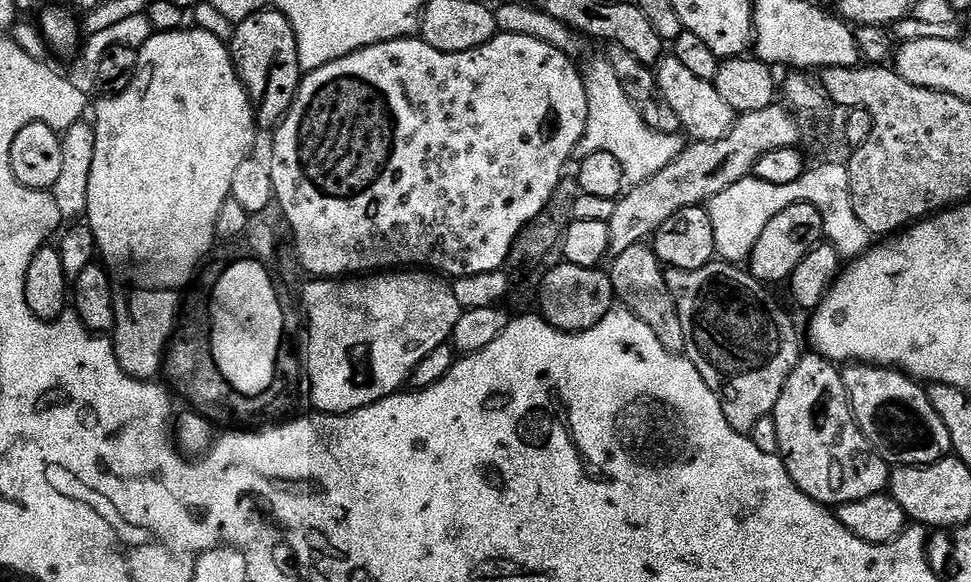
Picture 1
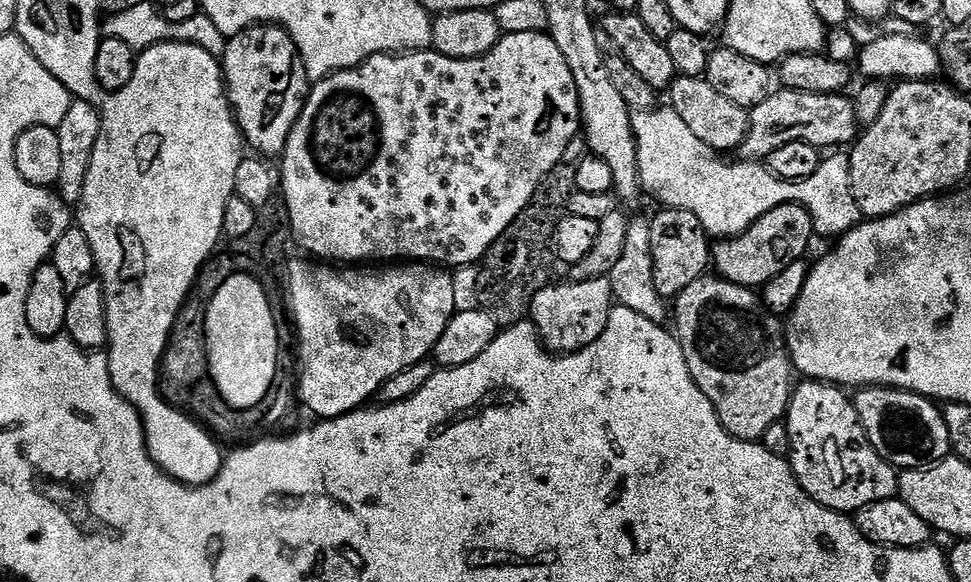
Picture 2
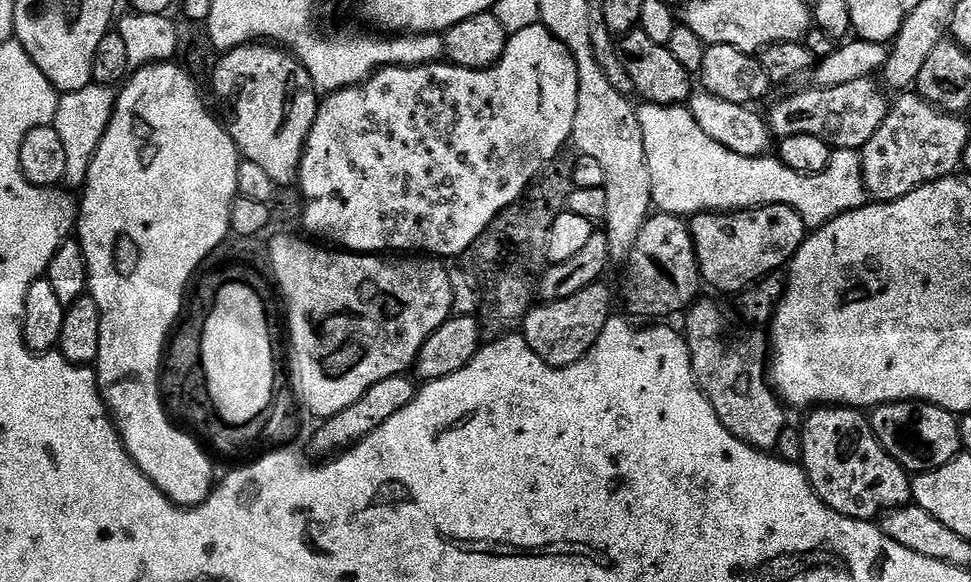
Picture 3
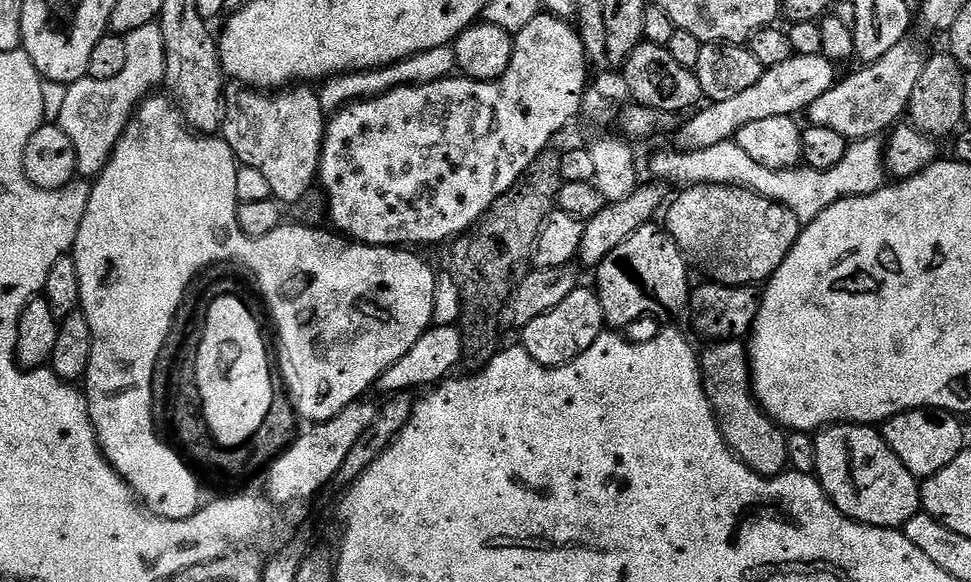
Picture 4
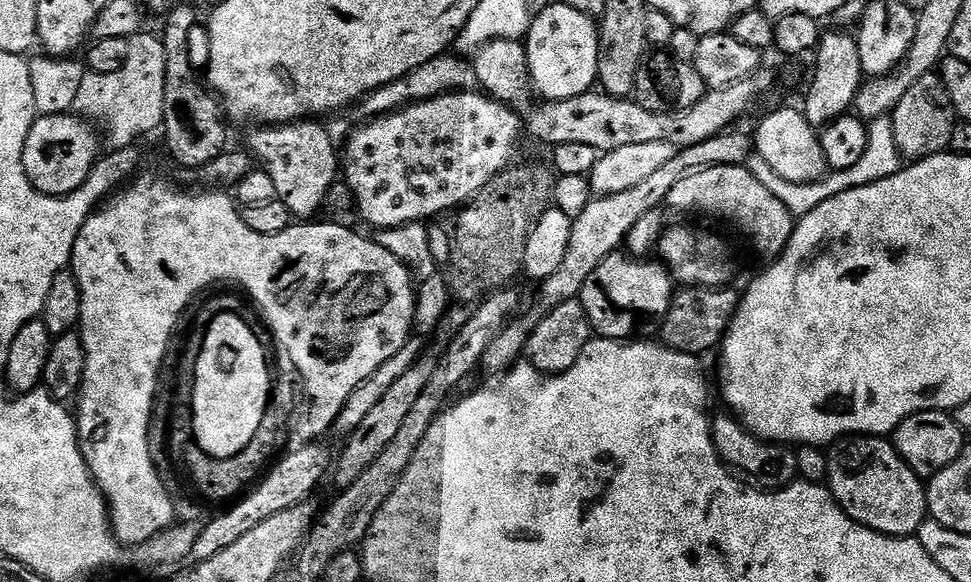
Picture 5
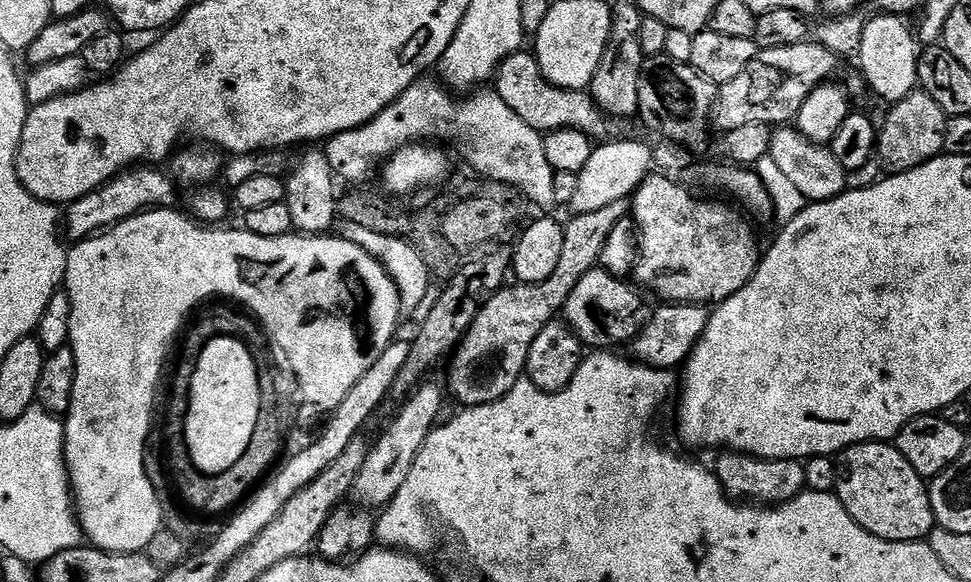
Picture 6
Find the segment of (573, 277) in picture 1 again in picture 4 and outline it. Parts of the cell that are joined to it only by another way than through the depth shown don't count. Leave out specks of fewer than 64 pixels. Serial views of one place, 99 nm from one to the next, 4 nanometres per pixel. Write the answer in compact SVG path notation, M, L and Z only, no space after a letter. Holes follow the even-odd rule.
M577 286L554 310L546 310L546 314L538 314L534 322L530 322L522 330L522 346L534 362L538 362L543 368L561 368L564 364L574 362L606 330L604 315L602 314L602 302L598 294L591 287Z

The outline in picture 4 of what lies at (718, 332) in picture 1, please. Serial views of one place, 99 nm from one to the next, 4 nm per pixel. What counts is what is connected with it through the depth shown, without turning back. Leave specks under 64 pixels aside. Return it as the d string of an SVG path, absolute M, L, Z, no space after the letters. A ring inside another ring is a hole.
M733 339L712 342L707 347L698 356L700 376L704 380L704 393L722 438L750 471L760 476L779 476L788 468L788 432L771 420L756 401L756 394L752 390L749 349L741 341Z

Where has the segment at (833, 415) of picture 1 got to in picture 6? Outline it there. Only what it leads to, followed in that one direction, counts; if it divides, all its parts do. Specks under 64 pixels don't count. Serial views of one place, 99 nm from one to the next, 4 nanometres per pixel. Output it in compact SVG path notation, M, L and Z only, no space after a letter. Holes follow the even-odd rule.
M873 442L871 444L855 444L850 446L846 451L839 453L835 457L836 471L836 491L834 495L840 499L842 506L850 514L850 518L854 518L854 522L858 522L858 526L862 526L870 534L874 534L883 540L890 542L924 542L932 535L932 529L937 527L936 515L930 506L930 494L928 493L929 485L926 483L925 477L918 474L918 470L914 470L914 466L910 466L910 462L906 462L906 458L902 458L902 454L891 443Z

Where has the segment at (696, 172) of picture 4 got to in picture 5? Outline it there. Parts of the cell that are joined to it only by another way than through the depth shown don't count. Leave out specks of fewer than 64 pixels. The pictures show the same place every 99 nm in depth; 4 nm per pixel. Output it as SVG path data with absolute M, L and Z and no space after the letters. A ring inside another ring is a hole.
M883 116L874 118L868 124L866 150L862 150L862 159L855 166L850 166L850 170L829 171L828 175L823 176L818 182L799 184L798 182L786 182L786 178L778 178L778 174L774 174L774 170L770 170L770 166L766 166L766 162L760 156L753 155L750 167L752 173L758 178L758 182L762 182L762 186L766 186L766 190L770 190L770 194L782 198L782 202L790 210L793 218L799 218L810 214L810 210L818 210L818 206L822 206L822 202L826 202L846 190L870 186L874 182L882 182L882 178L890 178L894 174L898 174L902 167L902 157L898 150L898 142L894 142L892 118Z

